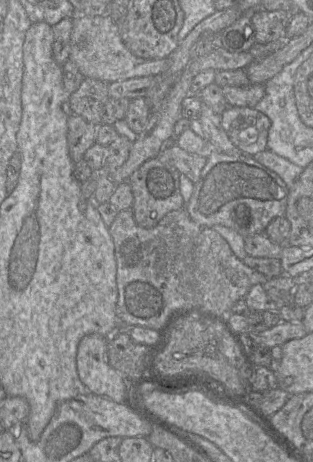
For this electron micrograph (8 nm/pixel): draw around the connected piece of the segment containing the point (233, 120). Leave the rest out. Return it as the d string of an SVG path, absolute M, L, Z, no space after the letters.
M228 106L220 115L230 141L244 154L254 156L267 150L270 119L255 108Z

